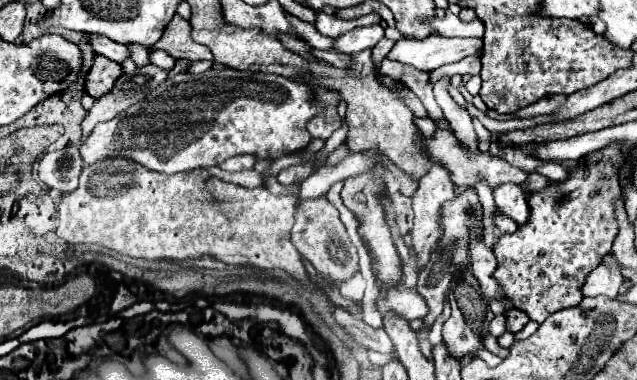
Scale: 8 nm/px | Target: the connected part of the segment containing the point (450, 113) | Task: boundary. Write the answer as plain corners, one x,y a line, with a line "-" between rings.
448,78
436,82
436,86
434,86
436,102
442,108
444,118
450,122
452,134
456,136
456,140
460,142
460,146
466,148
466,150
470,150
470,154
474,154
474,152
478,152
478,136
474,132
472,118
470,118
470,114
460,104
456,104
452,100
452,96
448,94
448,84
450,84

